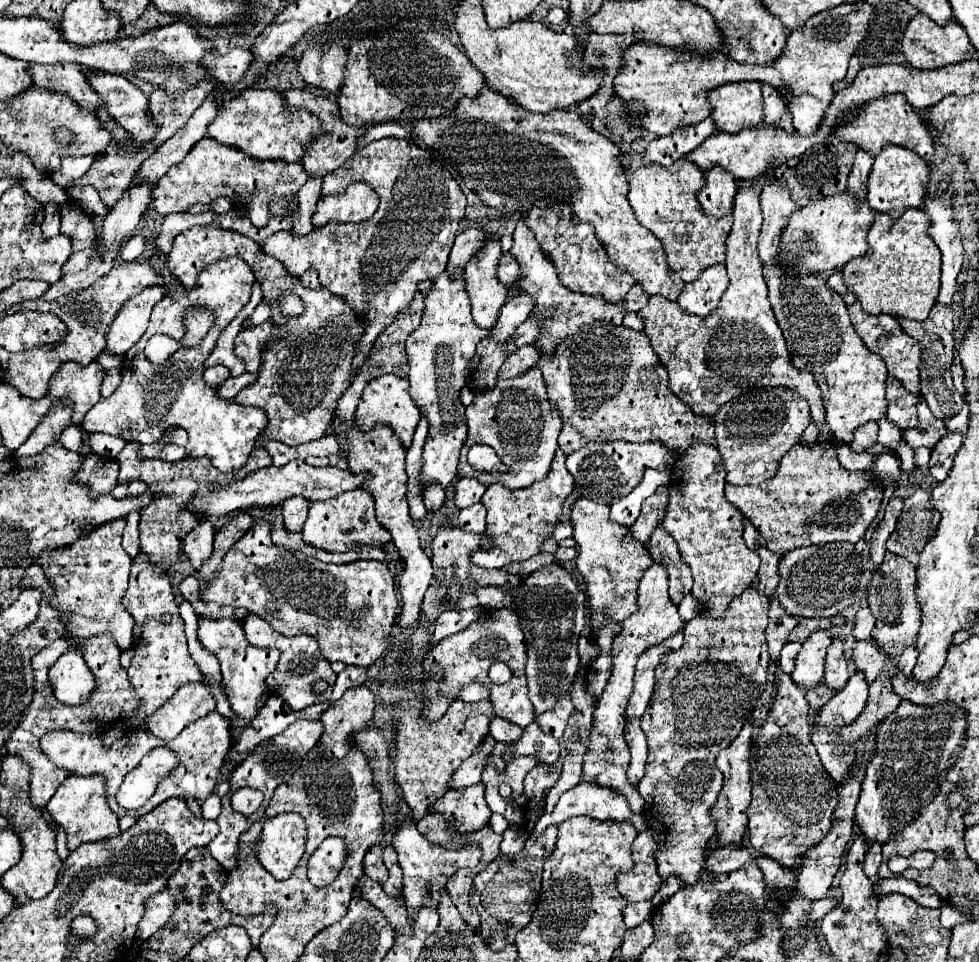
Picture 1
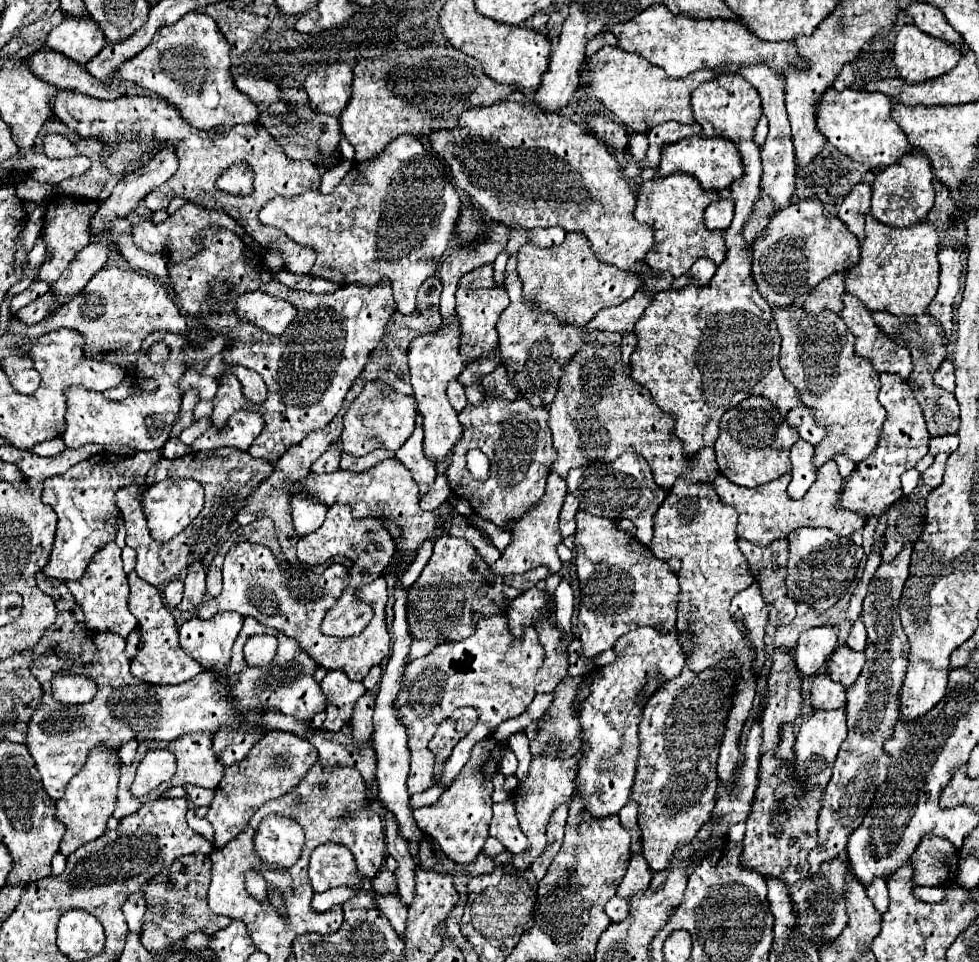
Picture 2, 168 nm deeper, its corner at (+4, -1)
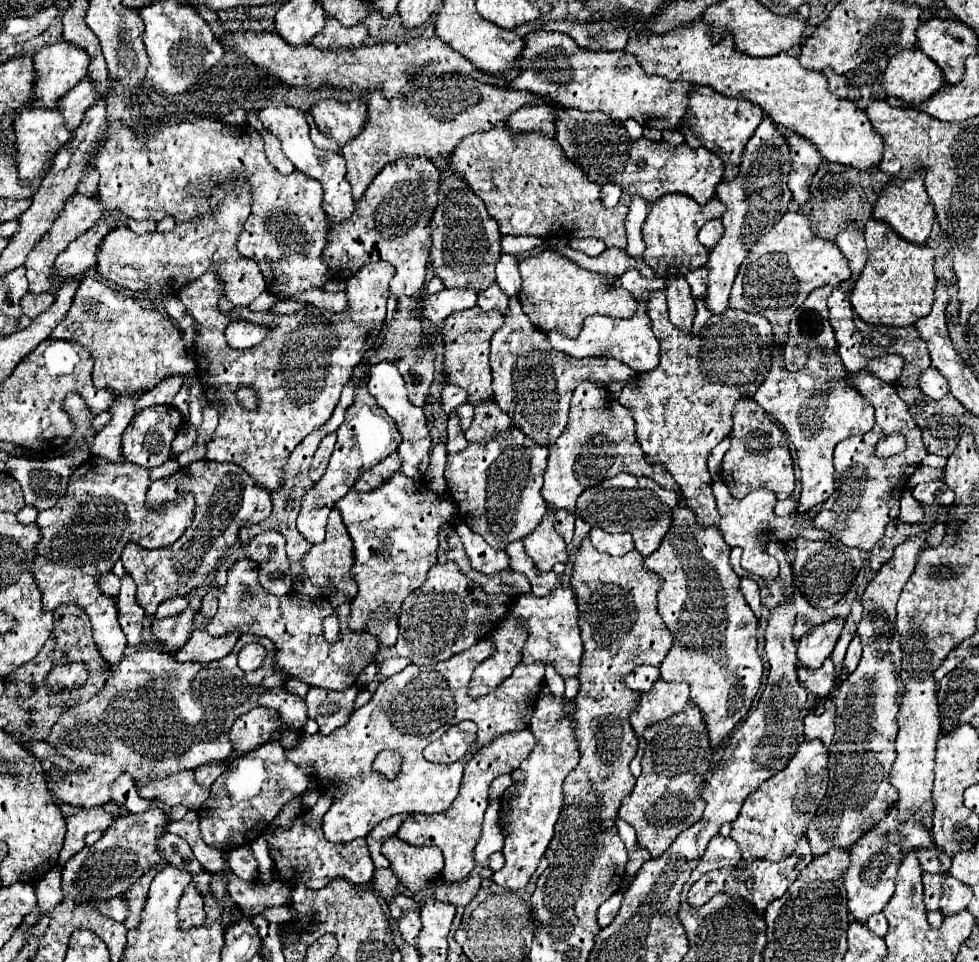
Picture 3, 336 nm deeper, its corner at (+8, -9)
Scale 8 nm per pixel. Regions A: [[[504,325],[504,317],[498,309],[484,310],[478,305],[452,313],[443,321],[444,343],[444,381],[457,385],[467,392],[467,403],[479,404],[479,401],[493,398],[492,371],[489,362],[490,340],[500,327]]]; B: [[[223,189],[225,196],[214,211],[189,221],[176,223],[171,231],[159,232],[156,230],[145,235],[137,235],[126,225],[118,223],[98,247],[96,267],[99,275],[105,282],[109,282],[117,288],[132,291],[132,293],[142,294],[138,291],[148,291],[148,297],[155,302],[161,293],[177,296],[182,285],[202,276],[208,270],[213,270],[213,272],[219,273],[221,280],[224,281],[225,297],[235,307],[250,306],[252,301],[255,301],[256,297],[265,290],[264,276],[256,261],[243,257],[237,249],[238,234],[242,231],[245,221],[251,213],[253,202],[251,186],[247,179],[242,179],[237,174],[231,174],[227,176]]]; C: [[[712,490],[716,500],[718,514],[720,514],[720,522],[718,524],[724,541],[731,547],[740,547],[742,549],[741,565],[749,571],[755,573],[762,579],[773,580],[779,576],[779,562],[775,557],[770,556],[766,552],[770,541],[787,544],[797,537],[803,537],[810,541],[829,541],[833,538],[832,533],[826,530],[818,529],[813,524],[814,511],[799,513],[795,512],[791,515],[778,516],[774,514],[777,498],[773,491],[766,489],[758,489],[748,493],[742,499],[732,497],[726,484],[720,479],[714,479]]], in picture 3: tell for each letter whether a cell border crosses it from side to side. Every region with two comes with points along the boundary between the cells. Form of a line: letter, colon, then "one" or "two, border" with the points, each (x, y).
A: one
B: one
C: one

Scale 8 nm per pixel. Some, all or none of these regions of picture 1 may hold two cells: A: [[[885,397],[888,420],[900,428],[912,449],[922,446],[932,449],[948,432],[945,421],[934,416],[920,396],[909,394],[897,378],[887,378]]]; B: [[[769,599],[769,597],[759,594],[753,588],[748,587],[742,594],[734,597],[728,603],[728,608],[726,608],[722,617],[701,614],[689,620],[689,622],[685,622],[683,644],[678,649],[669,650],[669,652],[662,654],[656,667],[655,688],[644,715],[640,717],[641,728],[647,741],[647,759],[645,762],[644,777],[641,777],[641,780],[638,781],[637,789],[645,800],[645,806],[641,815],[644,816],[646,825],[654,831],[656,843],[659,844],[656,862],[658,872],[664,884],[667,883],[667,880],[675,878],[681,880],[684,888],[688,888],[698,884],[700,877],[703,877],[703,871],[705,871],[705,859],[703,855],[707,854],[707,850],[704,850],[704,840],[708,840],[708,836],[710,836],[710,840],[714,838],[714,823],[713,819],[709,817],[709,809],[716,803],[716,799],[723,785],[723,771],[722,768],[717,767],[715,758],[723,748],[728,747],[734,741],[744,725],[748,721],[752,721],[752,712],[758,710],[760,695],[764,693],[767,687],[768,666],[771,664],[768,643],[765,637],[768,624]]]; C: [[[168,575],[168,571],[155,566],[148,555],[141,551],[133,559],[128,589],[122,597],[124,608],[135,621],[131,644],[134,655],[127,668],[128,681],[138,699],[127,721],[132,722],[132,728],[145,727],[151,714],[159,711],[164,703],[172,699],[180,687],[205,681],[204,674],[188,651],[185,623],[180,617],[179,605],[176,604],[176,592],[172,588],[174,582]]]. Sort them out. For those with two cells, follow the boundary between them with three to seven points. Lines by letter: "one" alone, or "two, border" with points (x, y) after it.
A: two, border (921, 399), (915, 405), (917, 423), (902, 432)
B: one
C: one

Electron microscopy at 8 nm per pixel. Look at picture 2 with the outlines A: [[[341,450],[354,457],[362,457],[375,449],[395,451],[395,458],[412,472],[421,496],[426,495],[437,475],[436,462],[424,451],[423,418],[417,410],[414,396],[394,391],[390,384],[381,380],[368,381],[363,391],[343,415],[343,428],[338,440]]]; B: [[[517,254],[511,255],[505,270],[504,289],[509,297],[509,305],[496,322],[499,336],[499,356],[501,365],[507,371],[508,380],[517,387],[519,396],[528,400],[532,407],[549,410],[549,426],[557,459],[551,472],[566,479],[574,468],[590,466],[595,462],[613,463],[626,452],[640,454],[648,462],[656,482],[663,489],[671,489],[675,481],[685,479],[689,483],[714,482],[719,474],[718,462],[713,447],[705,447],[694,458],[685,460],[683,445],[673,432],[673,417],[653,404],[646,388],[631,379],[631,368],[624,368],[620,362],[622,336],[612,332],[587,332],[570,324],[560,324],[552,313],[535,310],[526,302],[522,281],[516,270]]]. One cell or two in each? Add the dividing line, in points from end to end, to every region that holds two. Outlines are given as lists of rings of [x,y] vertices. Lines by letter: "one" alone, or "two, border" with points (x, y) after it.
A: two, border (417, 410), (411, 434), (395, 452)
B: two, border (619, 347), (611, 343), (592, 344), (587, 340), (563, 367), (559, 386), (548, 408)

